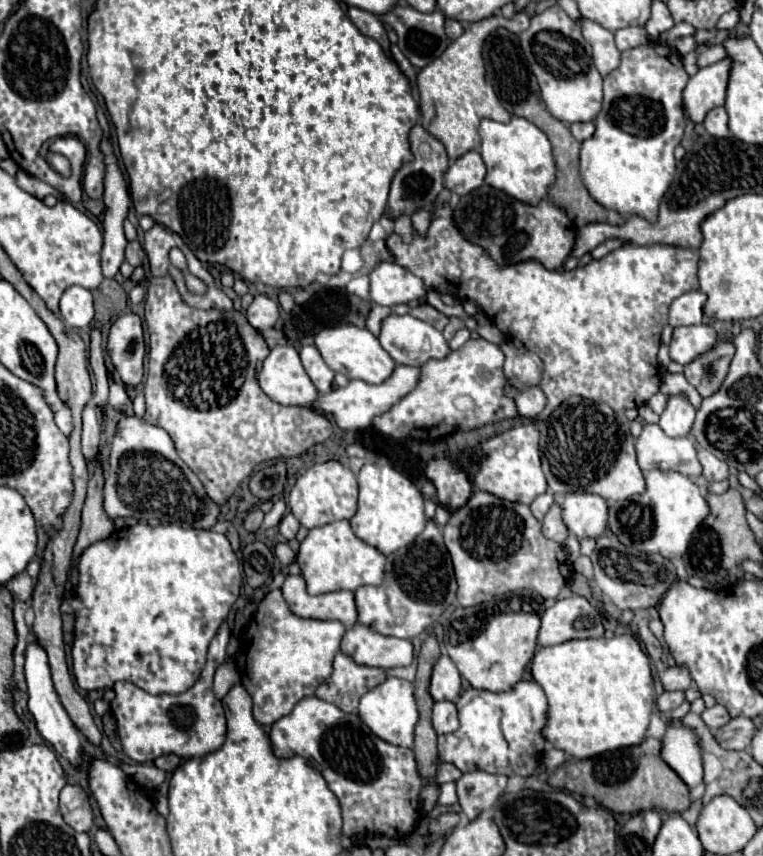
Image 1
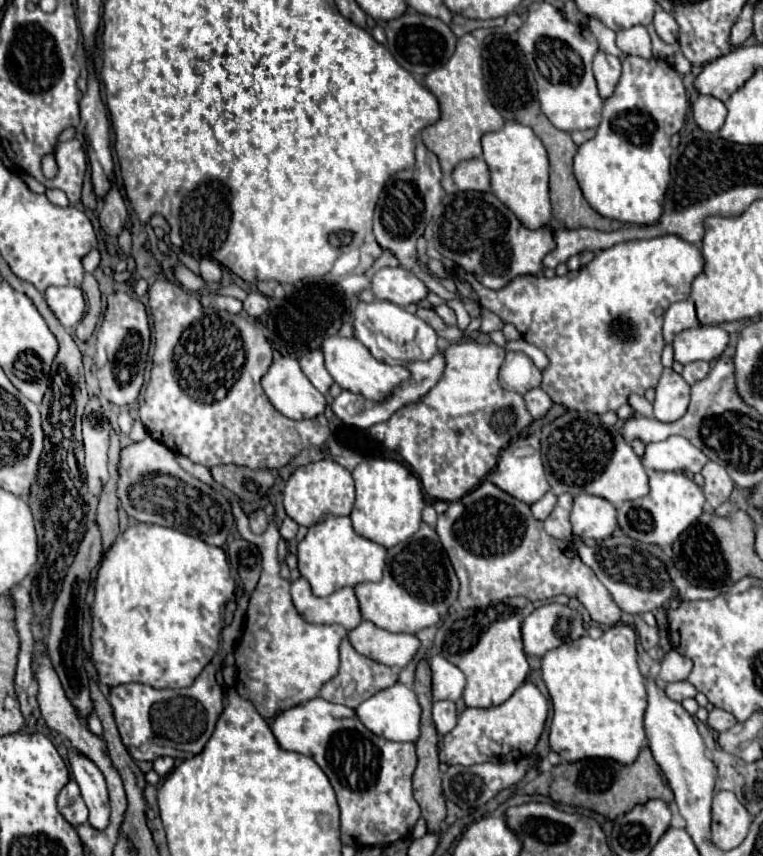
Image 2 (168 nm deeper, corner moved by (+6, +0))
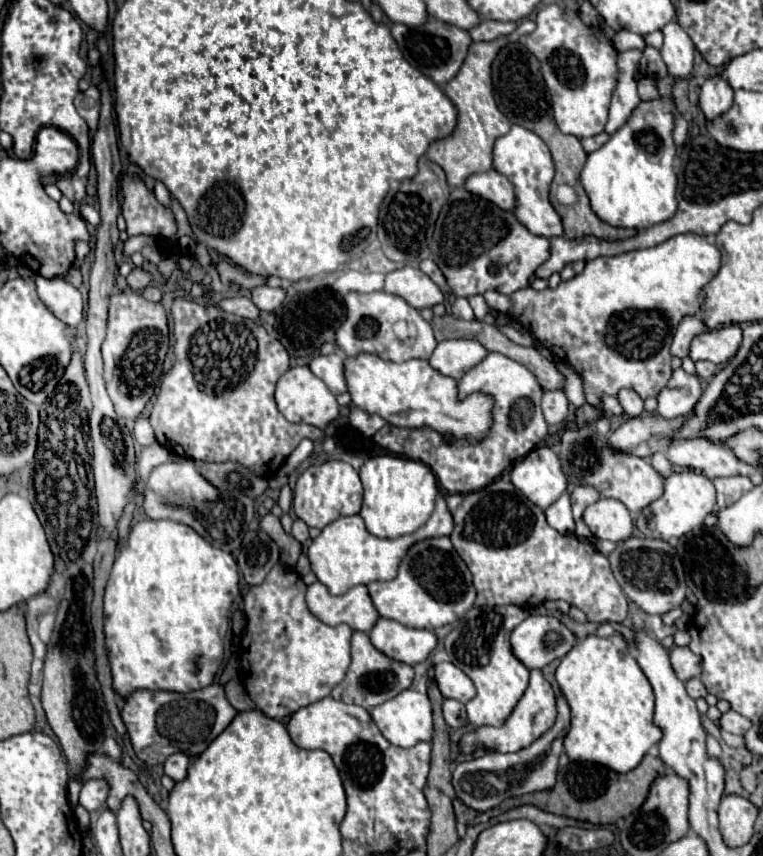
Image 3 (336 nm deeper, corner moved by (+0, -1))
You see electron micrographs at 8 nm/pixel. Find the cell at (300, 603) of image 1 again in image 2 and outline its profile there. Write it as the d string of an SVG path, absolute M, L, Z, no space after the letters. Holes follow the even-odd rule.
M305 578L291 584L291 596L297 612L311 624L341 624L345 630L359 626L361 610L353 588L341 588L331 596L319 598L311 592Z

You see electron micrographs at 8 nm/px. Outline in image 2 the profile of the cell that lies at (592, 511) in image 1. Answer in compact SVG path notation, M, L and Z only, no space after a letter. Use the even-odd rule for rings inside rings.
M579 494L571 514L573 534L581 538L603 540L617 528L617 510L611 502L591 494Z

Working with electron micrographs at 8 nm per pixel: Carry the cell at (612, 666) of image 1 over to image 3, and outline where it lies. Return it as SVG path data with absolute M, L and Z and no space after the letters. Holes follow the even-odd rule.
M597 635L585 637L561 659L555 679L571 709L571 727L563 739L565 753L571 761L591 761L611 767L617 773L627 773L635 769L649 747L661 739L661 731L653 725L653 689L637 661L629 655L623 635L613 635L607 639Z

